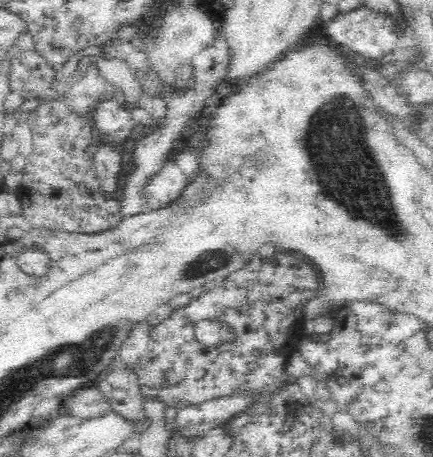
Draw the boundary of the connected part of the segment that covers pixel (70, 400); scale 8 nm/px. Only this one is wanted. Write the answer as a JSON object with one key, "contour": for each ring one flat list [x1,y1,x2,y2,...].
{"contour":[[87,384,76,389,64,400,61,414,76,417,103,416,112,411,108,398,96,387]]}

